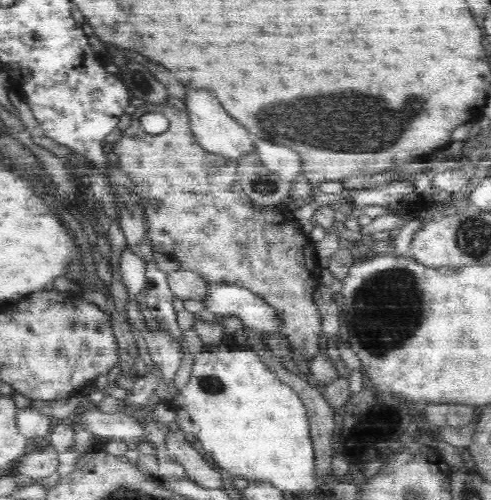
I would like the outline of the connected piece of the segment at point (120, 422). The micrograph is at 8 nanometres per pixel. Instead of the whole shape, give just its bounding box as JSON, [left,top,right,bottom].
[76,408,148,445]

